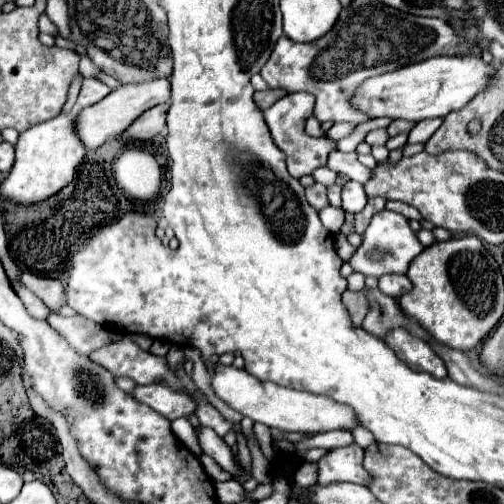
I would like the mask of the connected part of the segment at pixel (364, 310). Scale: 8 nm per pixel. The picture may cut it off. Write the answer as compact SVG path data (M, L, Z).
M345 291L343 293L343 303L351 315L351 321L355 325L361 325L365 315L369 313L369 301L365 297L365 291Z

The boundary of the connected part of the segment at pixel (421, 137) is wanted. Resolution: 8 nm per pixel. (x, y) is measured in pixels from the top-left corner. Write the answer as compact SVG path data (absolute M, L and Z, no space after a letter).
M425 119L421 123L417 123L411 133L407 143L427 143L429 137L433 135L433 131L437 131L437 127L443 123L443 119Z

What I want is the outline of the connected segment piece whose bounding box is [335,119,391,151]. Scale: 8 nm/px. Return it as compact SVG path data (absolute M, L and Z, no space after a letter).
M371 119L367 123L361 123L361 125L357 125L357 129L349 137L339 139L335 145L337 145L339 151L355 151L355 147L363 141L363 137L365 137L367 131L371 131L375 127L387 127L389 123L391 123L389 119Z

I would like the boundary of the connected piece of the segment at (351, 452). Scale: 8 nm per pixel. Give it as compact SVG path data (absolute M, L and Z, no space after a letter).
M353 443L349 447L331 449L317 461L317 485L327 487L329 483L359 483L369 485L373 477L363 467L363 449Z

